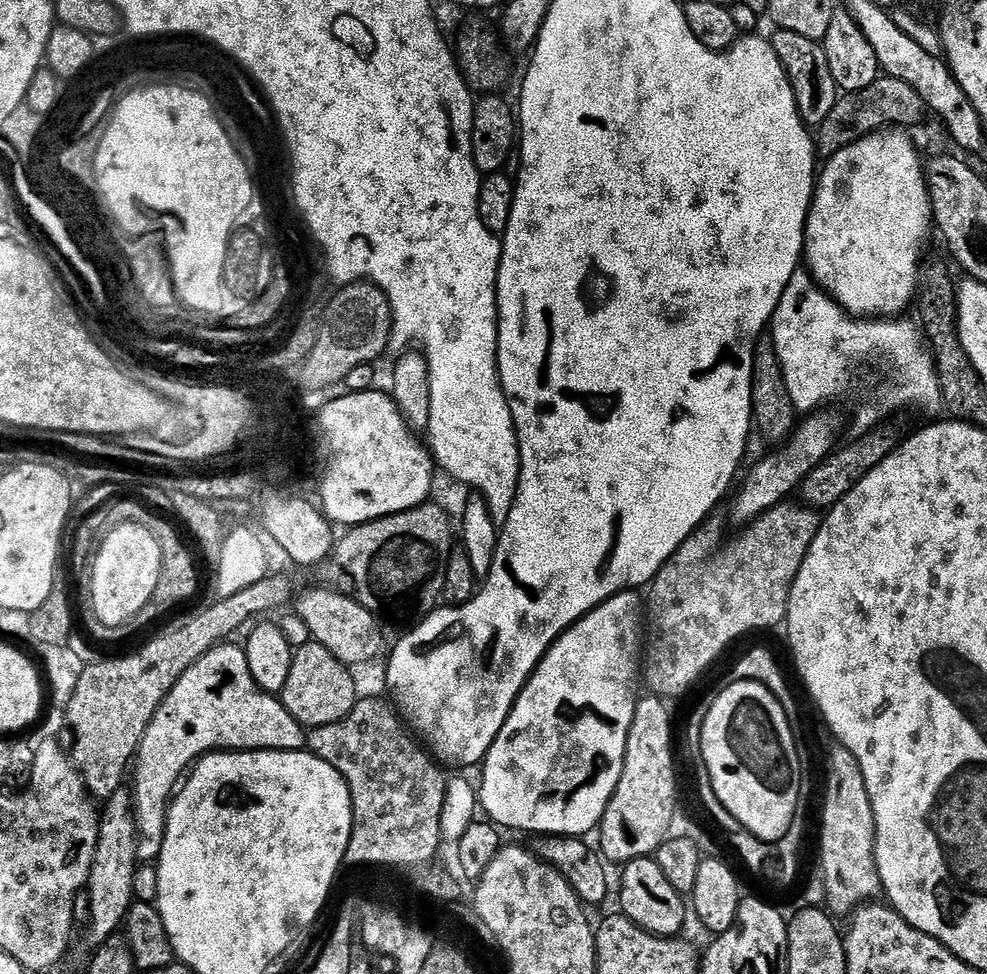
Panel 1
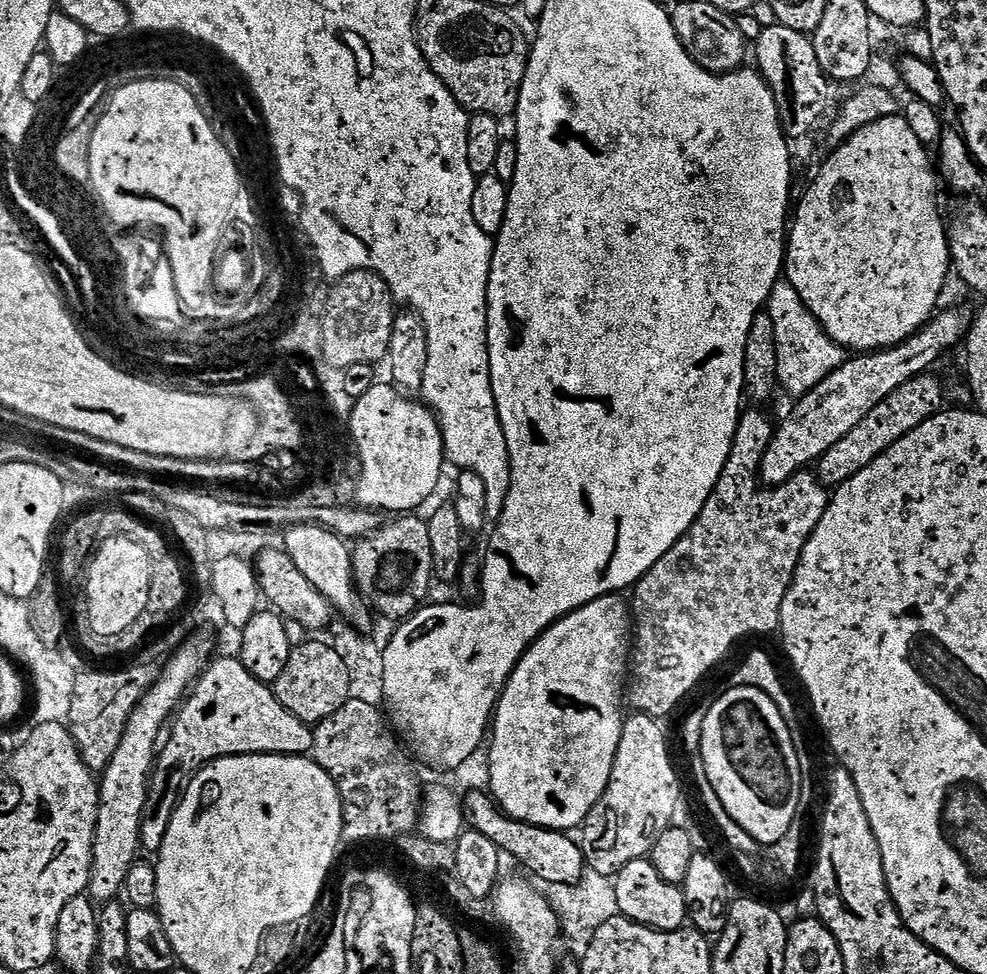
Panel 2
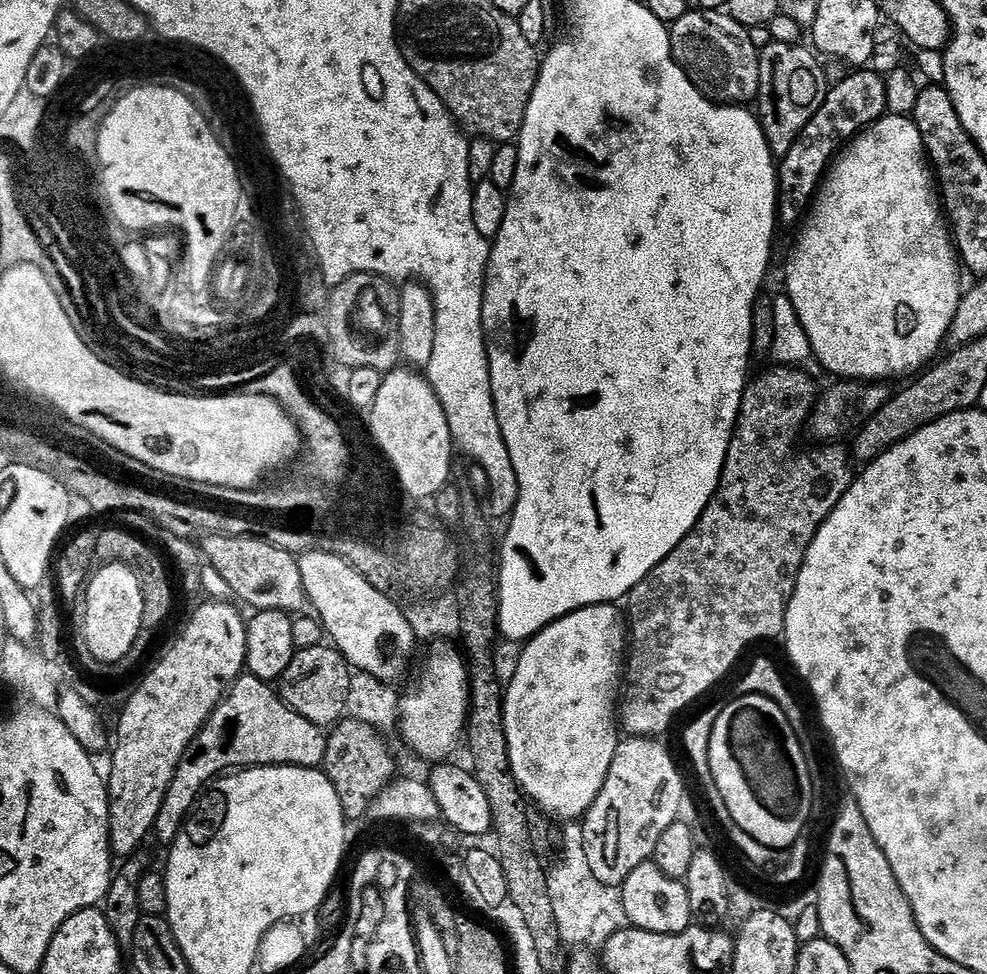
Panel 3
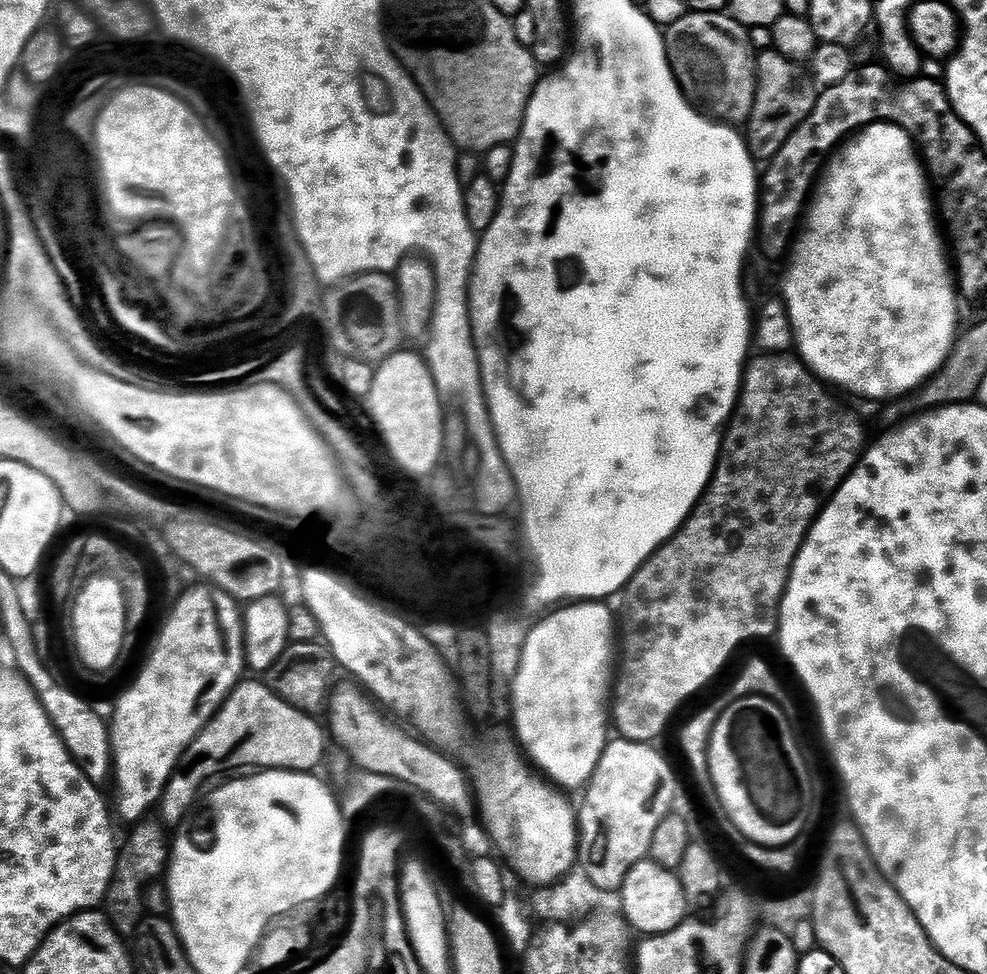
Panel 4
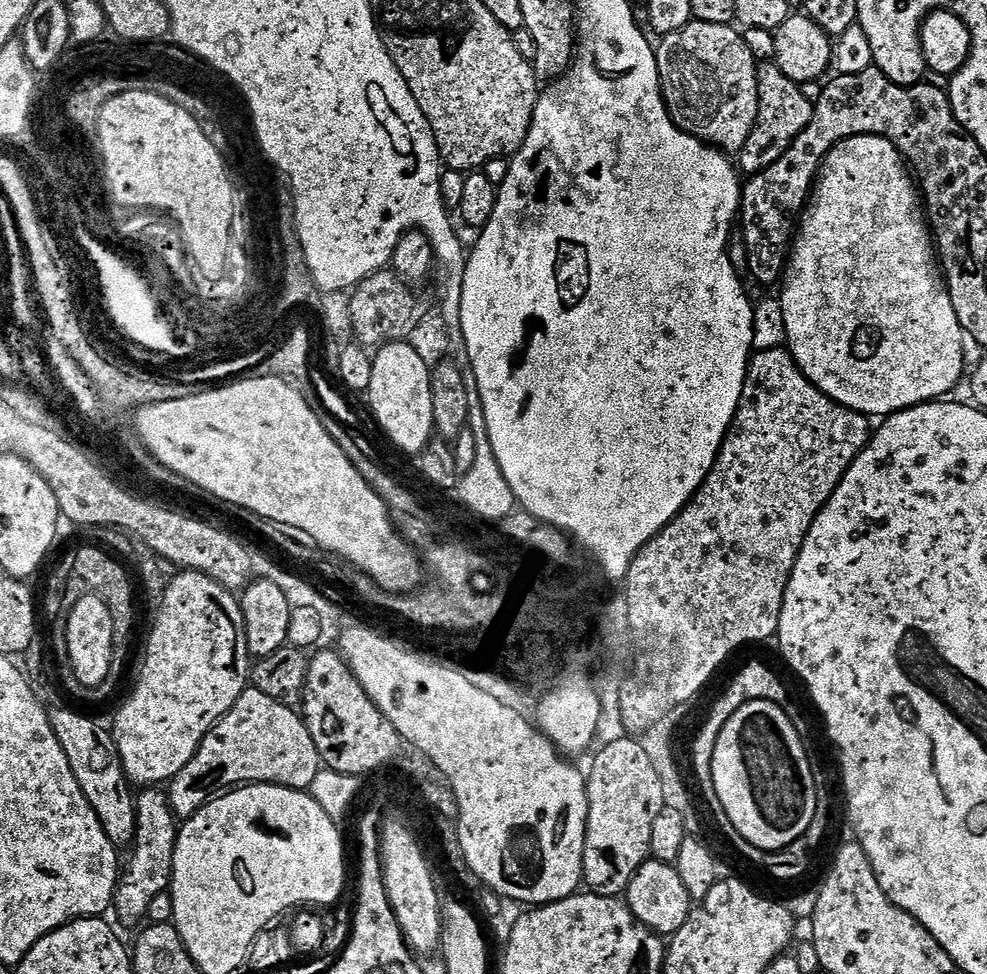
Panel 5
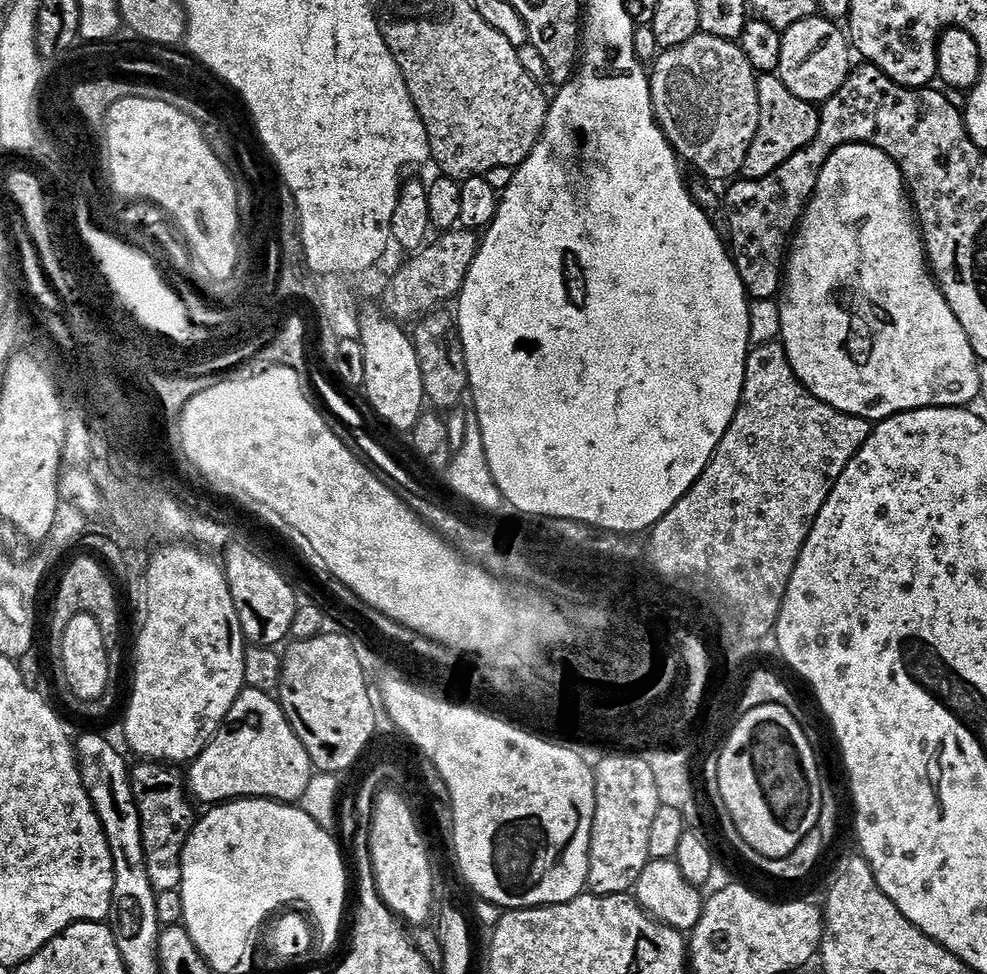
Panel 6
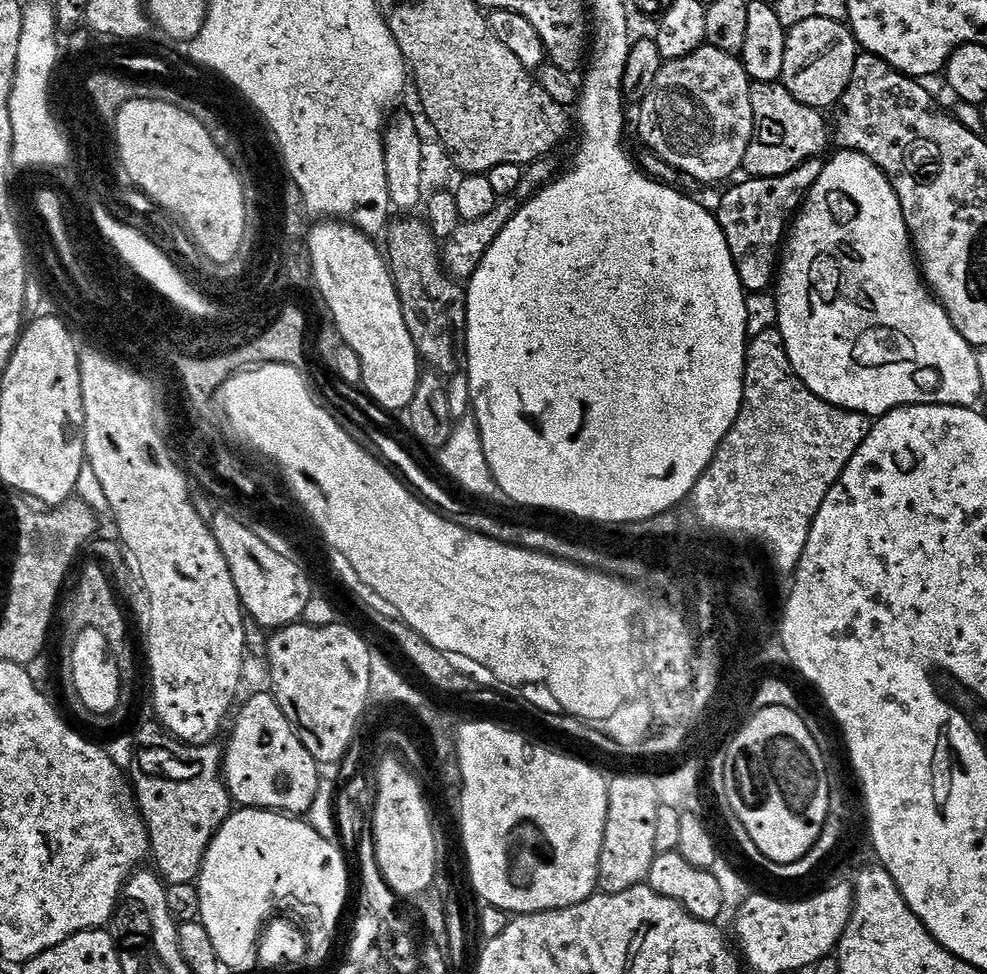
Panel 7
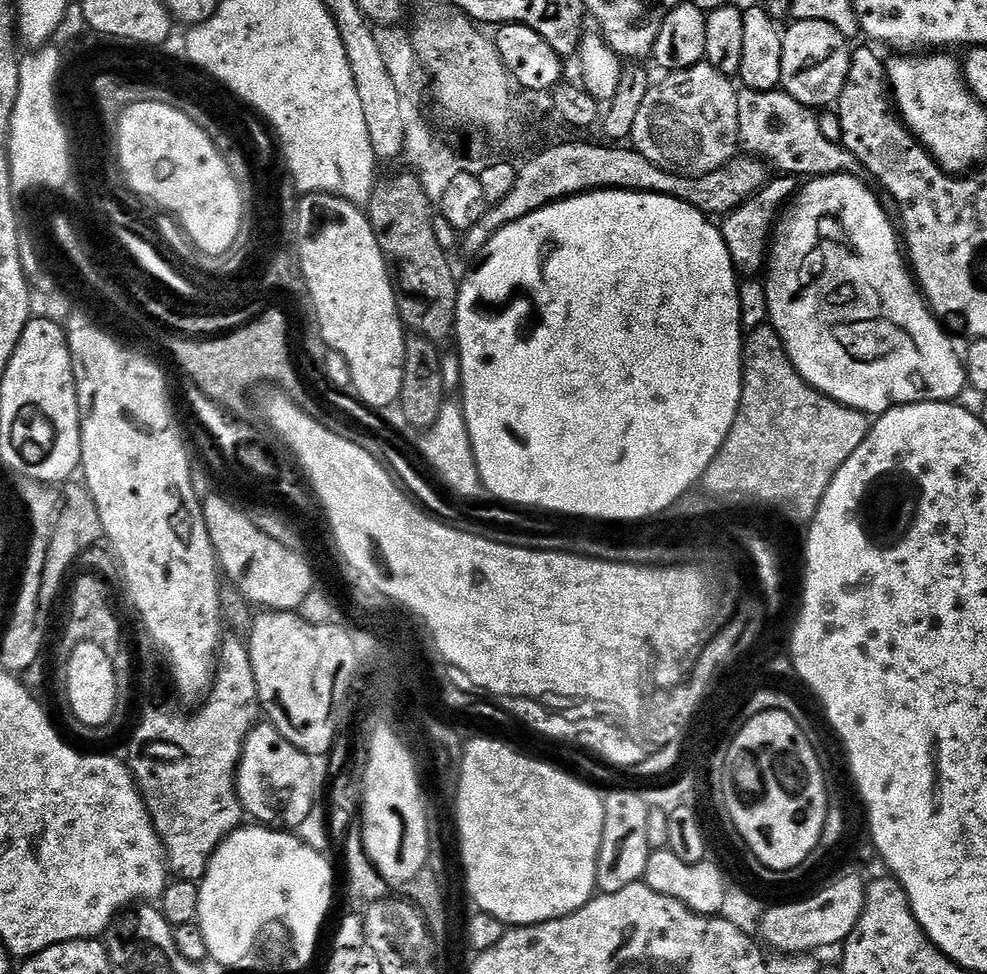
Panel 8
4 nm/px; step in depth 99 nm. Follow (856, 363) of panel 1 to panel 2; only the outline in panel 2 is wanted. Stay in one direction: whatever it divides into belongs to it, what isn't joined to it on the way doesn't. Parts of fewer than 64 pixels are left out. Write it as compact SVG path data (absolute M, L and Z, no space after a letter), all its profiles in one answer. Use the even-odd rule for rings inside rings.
M781 282L774 286L766 311L774 322L777 338L777 378L779 387L785 388L792 398L805 396L822 378L826 378L846 359L845 349L824 333L824 327L810 314L806 305L798 298L794 286Z

